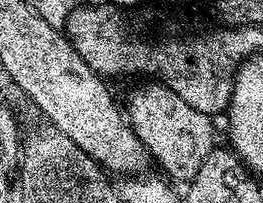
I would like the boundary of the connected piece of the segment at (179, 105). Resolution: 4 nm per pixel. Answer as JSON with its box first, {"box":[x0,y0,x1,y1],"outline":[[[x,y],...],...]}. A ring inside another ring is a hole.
{"box":[127,82,215,182],"outline":[[[145,82],[142,88],[137,88],[129,96],[129,112],[127,108],[127,119],[133,126],[133,133],[140,138],[143,146],[149,152],[150,157],[161,166],[166,177],[170,181],[188,182],[199,170],[199,166],[203,166],[203,162],[207,158],[207,154],[211,154],[215,147],[213,141],[213,123],[214,117],[203,114],[199,110],[195,110],[195,106],[187,106],[187,102],[183,102],[183,98],[179,98],[179,94],[175,94],[171,89],[165,87],[160,82]]]}

